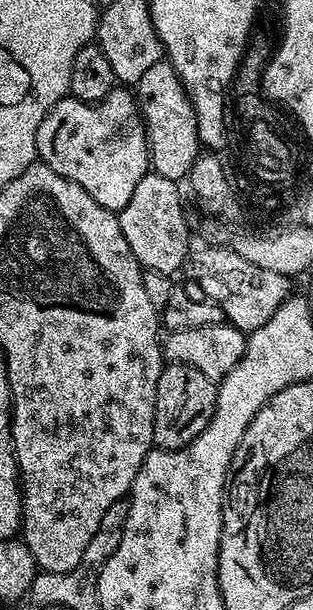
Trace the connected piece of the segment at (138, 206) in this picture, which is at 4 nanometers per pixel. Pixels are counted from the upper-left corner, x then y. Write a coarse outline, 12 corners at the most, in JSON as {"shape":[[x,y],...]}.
{"shape":[[148,172],[119,211],[142,270],[191,252],[178,182]]}

